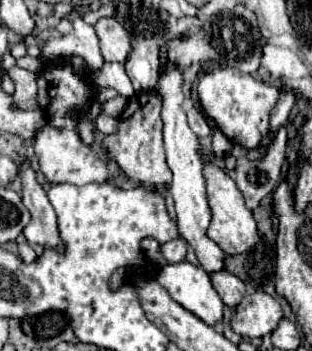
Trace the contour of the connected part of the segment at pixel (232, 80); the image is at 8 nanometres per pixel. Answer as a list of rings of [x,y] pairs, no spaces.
[[[221,67],[215,71],[209,71],[205,77],[199,79],[197,85],[199,103],[207,117],[215,121],[215,125],[223,131],[223,135],[245,149],[253,149],[261,145],[261,139],[269,135],[269,115],[279,99],[279,89],[273,85],[267,85],[251,75],[245,75],[237,71],[235,67]]]

